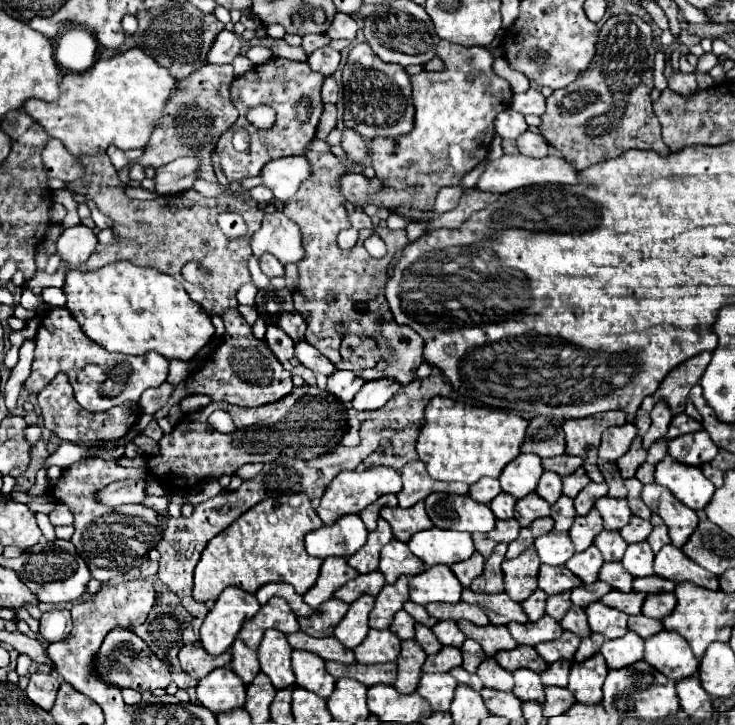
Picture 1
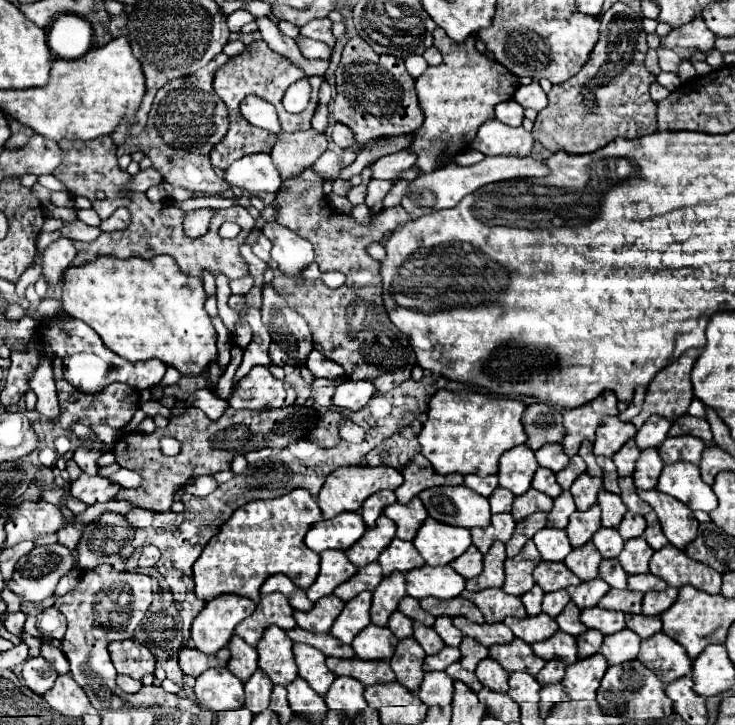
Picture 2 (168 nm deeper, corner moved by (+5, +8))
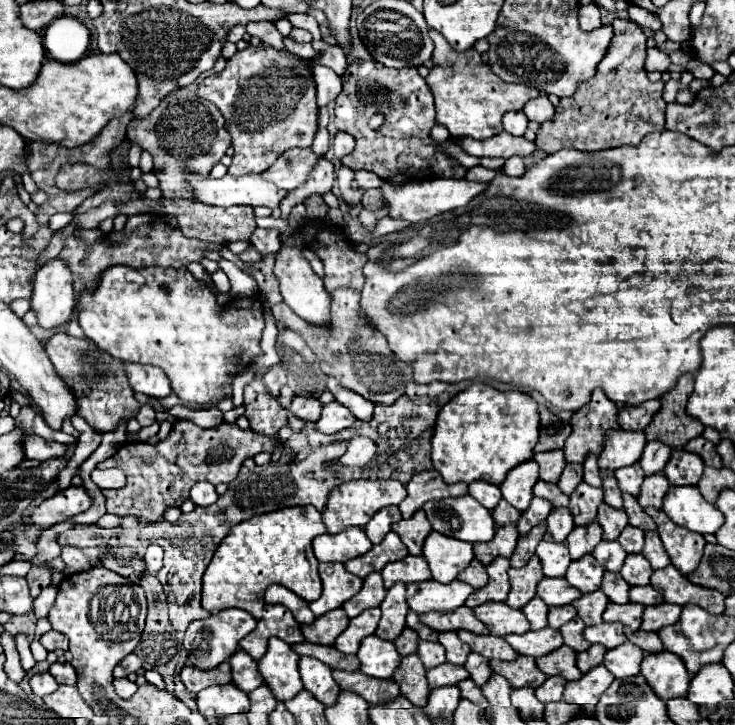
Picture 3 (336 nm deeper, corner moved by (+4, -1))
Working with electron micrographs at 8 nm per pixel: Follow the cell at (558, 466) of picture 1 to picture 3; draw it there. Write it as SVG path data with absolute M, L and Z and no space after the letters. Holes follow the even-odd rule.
M550 450L550 452L540 452L534 456L534 460L540 464L540 480L544 482L558 482L564 466L566 466L566 458L562 450Z

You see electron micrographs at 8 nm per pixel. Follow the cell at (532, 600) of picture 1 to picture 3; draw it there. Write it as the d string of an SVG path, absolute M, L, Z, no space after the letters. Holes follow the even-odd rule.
M538 596L532 598L532 600L522 608L522 612L526 614L526 618L528 618L528 622L530 622L530 630L542 630L542 628L548 626L548 622L546 622L548 606L546 606Z

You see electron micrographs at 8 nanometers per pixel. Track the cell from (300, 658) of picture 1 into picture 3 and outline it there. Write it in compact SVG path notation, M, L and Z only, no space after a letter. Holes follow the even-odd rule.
M302 656L298 668L300 668L304 688L312 692L314 698L318 698L324 706L330 706L336 702L340 694L340 686L334 682L332 670L324 662L310 656Z

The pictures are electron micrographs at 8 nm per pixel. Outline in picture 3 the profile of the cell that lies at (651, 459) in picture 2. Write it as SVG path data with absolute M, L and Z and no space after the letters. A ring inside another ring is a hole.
M664 474L646 476L644 482L642 482L640 496L638 496L640 506L642 506L642 508L648 508L648 506L662 508L662 498L664 498L668 486L670 486L670 482L666 482L666 476L664 476Z

